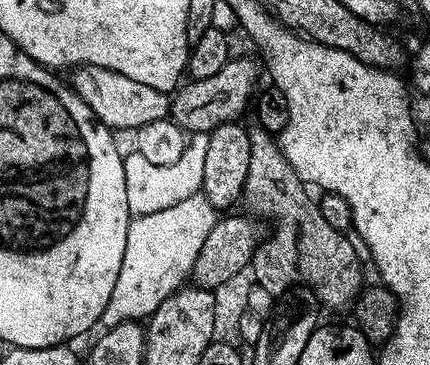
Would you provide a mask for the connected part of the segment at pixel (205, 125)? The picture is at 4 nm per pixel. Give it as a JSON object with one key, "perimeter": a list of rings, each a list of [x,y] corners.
{"perimeter":[[[229,58],[226,65],[222,65],[222,69],[218,69],[218,73],[214,73],[214,77],[206,77],[205,79],[194,79],[185,82],[171,96],[170,99],[170,118],[179,125],[186,133],[207,133],[213,131],[218,125],[223,123],[235,123],[241,118],[240,114],[248,107],[248,102],[253,102],[252,90],[256,87],[256,63],[252,59],[236,59]]]}

